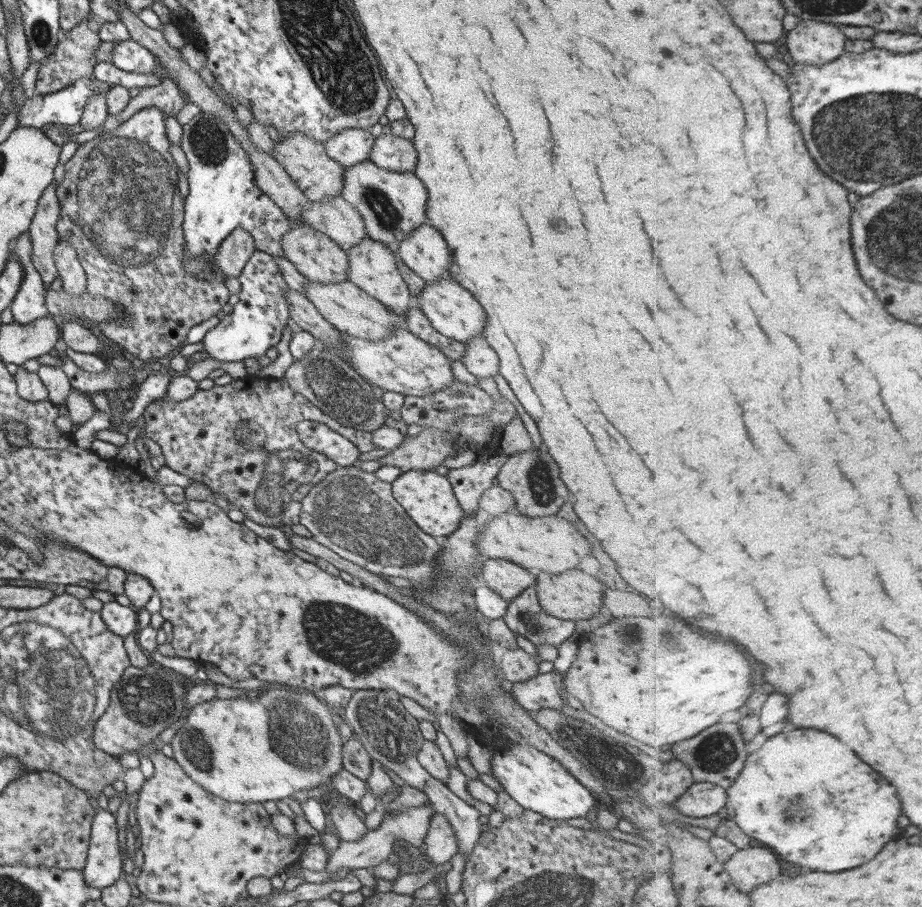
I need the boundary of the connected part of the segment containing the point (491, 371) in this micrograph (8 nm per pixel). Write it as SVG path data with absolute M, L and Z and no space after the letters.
M483 337L469 339L463 344L463 348L465 351L463 351L460 362L476 379L493 377L498 373L497 356L487 346Z

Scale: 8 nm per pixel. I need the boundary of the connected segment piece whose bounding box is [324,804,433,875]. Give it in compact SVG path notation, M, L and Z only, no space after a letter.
M417 804L414 807L409 807L403 812L398 812L395 815L385 815L381 818L381 823L377 828L368 830L359 841L341 841L335 851L328 856L325 871L329 875L337 875L337 871L342 868L351 869L367 869L377 866L377 864L391 858L394 854L393 842L402 840L410 845L418 847L422 844L423 838L428 830L429 819L433 812L429 806Z

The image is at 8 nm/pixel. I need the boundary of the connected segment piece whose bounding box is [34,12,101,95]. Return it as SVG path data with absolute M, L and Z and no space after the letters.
M90 12L90 16L82 20L78 26L73 27L71 30L61 31L54 51L49 56L46 56L37 69L34 86L35 94L54 93L69 86L74 80L92 76L92 68L96 63L95 49L101 42L97 37L100 23L101 21Z

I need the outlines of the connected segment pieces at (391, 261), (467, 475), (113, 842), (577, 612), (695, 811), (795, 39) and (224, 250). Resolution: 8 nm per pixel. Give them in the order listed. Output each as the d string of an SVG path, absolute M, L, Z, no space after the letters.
M365 236L359 244L352 246L346 251L348 271L346 280L352 282L357 288L366 292L372 299L379 301L390 311L405 313L408 306L412 305L412 298L407 283L399 274L396 265L396 254L386 245L379 241L371 240Z
M504 454L486 456L473 466L448 470L445 477L465 516L475 516L478 509L478 498L492 485L491 480L496 478L499 469L505 464L506 458Z
M97 808L91 820L86 862L81 878L87 886L105 888L121 876L122 864L115 818L107 810Z
M569 570L559 574L535 572L537 604L549 616L563 620L583 620L597 615L601 606L601 584L593 576L585 576L581 570Z
M697 783L681 796L673 810L693 818L708 817L725 811L728 804L728 789L713 783Z
M801 20L786 35L787 49L795 63L823 66L846 52L848 36L839 25Z
M244 228L232 230L216 248L214 258L225 278L238 277L247 259L255 250L249 233Z

